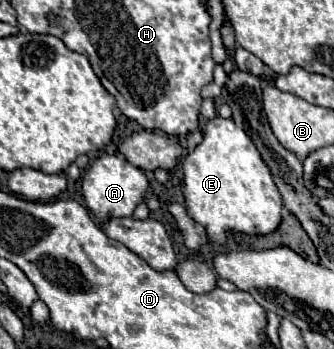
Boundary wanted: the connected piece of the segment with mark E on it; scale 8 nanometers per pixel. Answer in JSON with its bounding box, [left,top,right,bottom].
[183,118,281,244]

